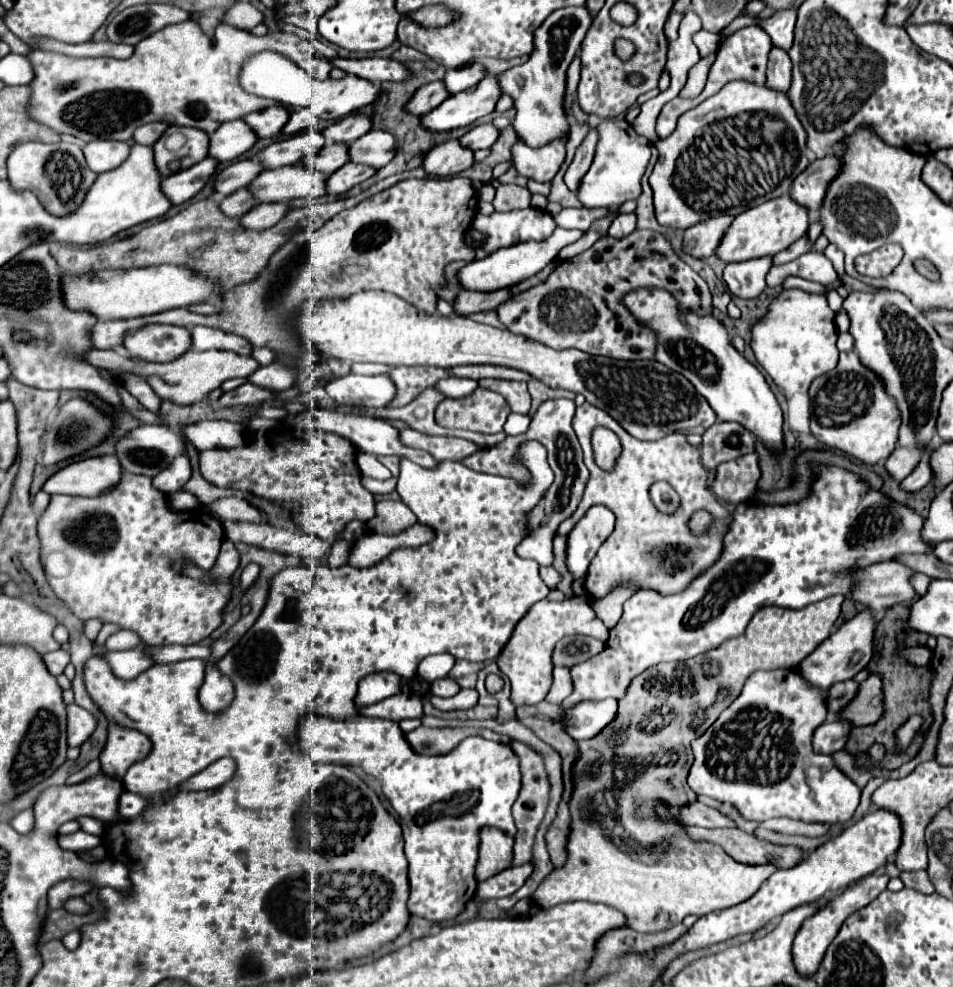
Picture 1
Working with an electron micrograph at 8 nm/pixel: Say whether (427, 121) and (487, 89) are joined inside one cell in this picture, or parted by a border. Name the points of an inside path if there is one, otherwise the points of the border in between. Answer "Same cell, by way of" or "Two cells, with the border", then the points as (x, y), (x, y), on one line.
Same cell, by way of (445, 120)

